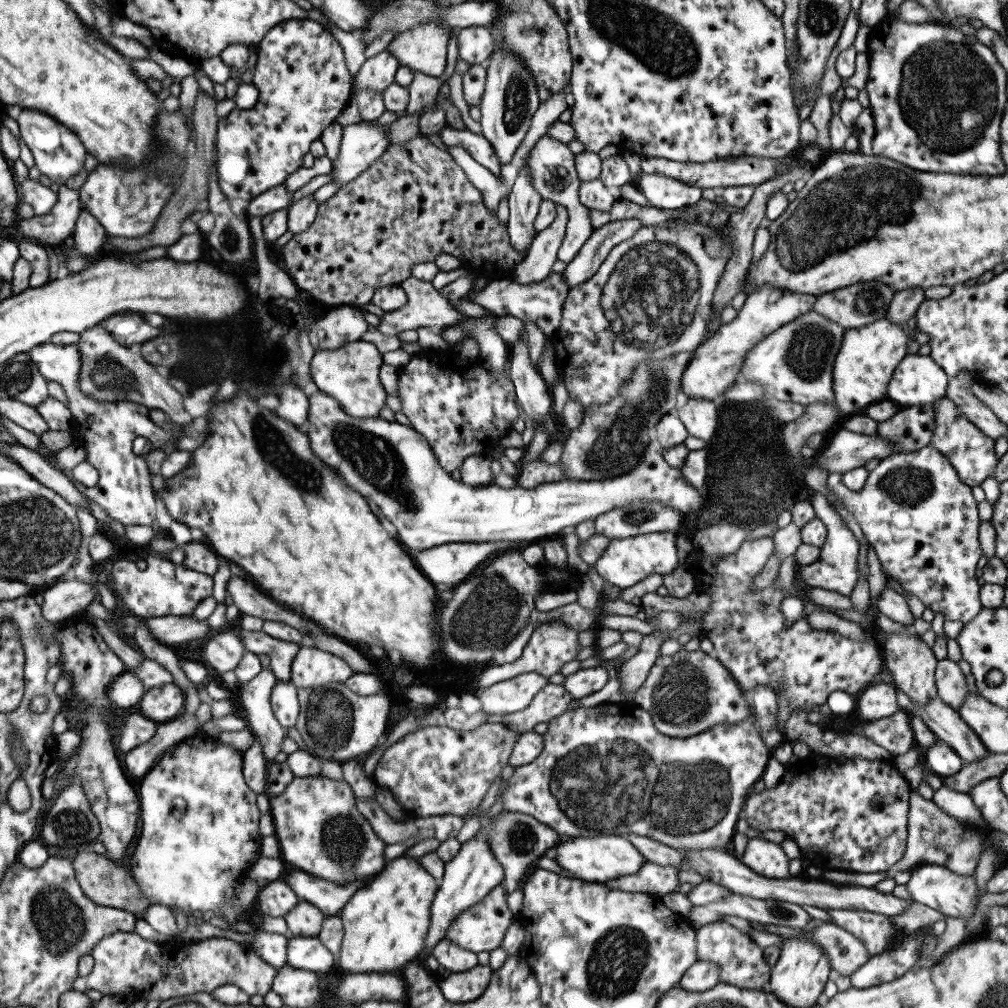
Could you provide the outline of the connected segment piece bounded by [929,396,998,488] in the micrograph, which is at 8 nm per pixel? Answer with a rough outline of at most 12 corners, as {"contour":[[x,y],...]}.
{"contour":[[955,402],[933,403],[930,446],[961,483],[980,486],[997,464],[994,440]]}

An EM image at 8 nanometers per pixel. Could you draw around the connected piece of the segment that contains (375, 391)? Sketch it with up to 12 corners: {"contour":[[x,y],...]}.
{"contour":[[361,339],[315,349],[318,390],[351,418],[385,406],[382,355]]}

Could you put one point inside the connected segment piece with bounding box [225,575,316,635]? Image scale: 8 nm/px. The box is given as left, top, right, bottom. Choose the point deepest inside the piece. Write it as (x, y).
(250, 601)

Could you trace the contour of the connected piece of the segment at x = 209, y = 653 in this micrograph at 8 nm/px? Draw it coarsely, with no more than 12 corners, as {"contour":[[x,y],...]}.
{"contour":[[227,627],[202,649],[206,664],[233,670],[245,647],[239,631]]}

